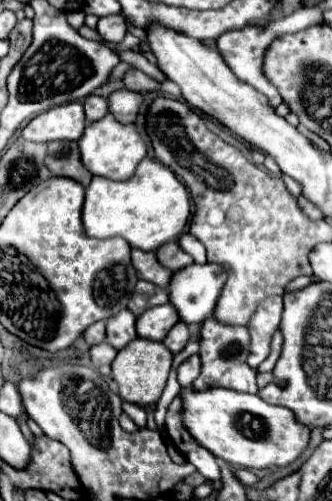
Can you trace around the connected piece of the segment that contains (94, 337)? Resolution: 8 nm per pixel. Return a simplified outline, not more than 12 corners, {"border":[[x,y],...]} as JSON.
{"border":[[105,322],[91,324],[83,338],[87,344],[105,340]]}

